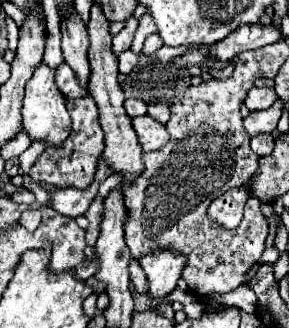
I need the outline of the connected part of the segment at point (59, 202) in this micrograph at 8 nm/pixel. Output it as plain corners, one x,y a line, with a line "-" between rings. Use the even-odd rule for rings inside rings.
100,156
98,168
96,168
96,178
92,180
92,186
88,190
56,190
54,194
50,194
48,204
70,218
78,218
82,216
88,206
94,202
94,198
98,196
98,186
108,178
108,166
104,166
104,158

